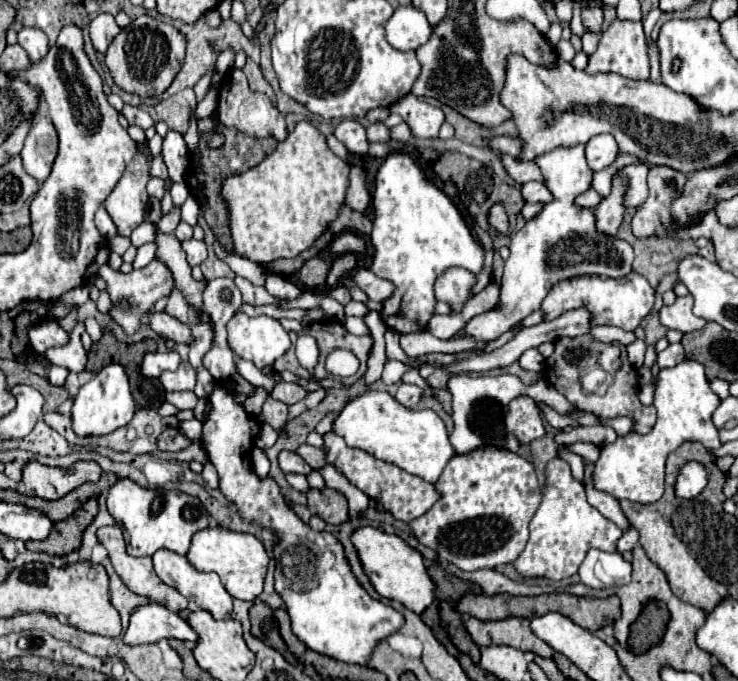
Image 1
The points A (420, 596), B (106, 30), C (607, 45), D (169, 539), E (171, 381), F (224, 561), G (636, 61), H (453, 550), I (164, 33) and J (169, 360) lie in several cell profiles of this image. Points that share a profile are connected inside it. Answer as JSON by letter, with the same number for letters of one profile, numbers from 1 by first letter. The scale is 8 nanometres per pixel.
{"A":1,"B":2,"C":3,"D":4,"E":5,"F":6,"G":3,"H":7,"I":8,"J":9}

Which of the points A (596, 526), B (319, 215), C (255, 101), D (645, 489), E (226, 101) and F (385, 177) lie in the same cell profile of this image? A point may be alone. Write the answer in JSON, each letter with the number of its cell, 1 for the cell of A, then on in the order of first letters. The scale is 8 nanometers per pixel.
{"A":1,"B":2,"C":3,"D":4,"E":3,"F":5}

